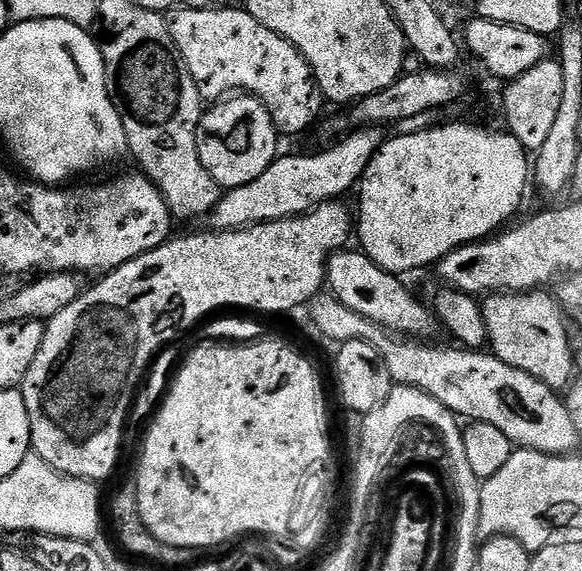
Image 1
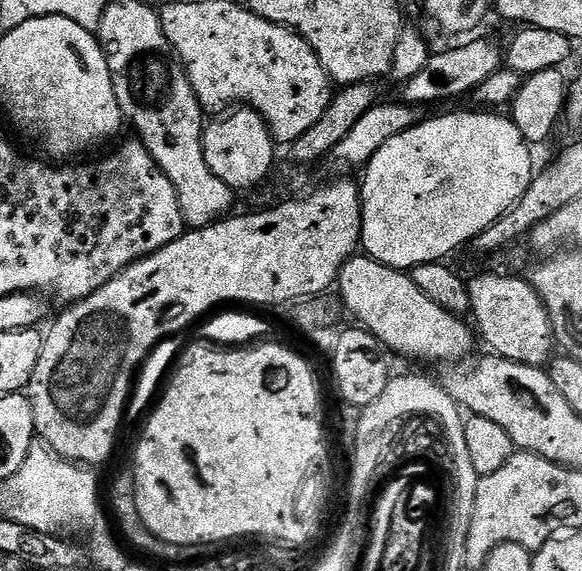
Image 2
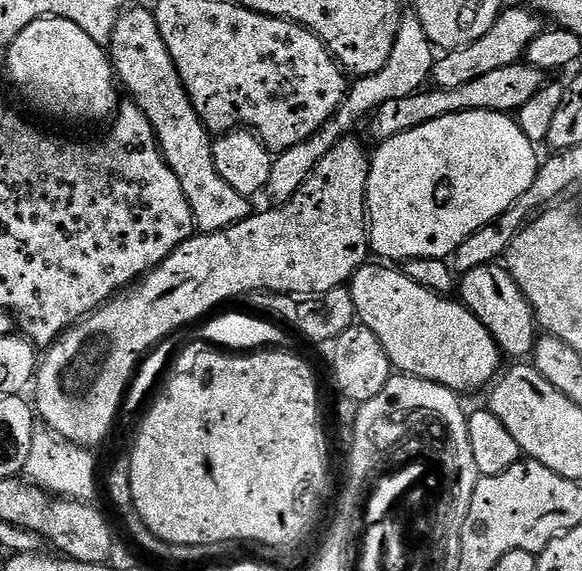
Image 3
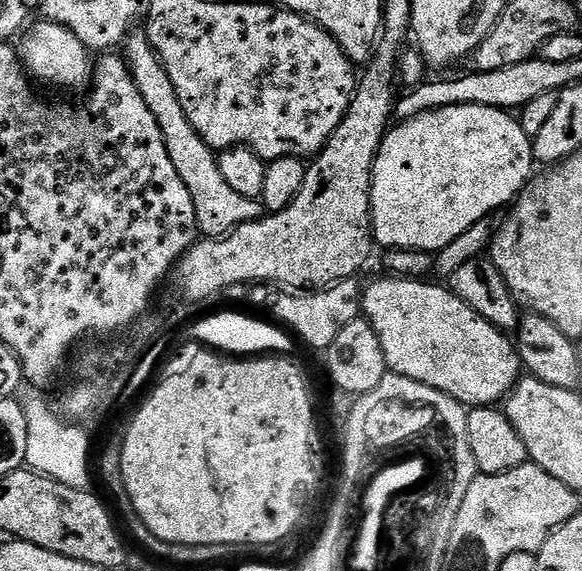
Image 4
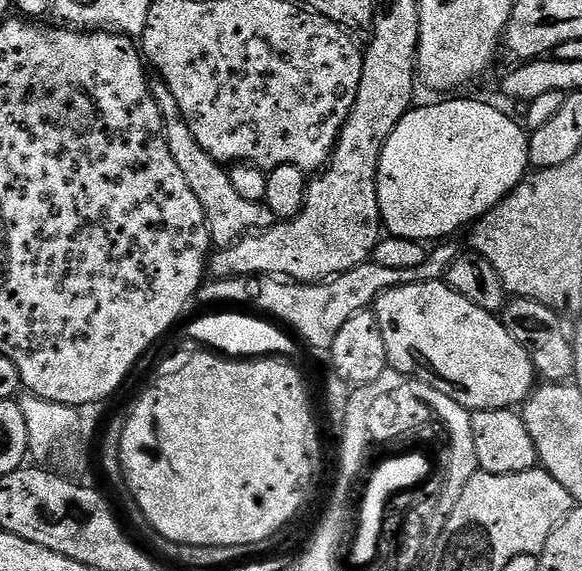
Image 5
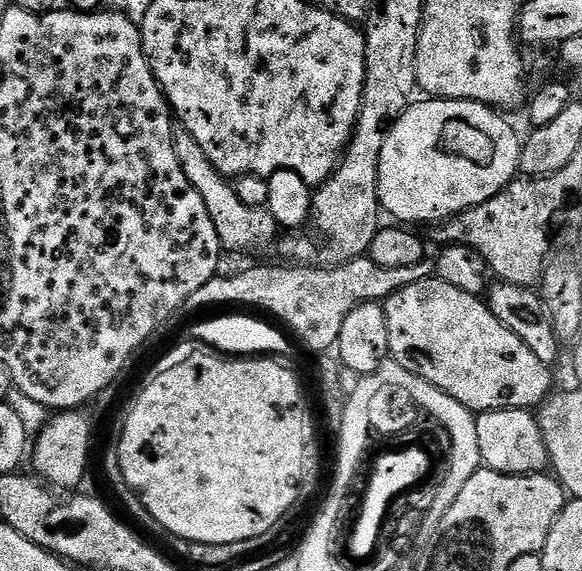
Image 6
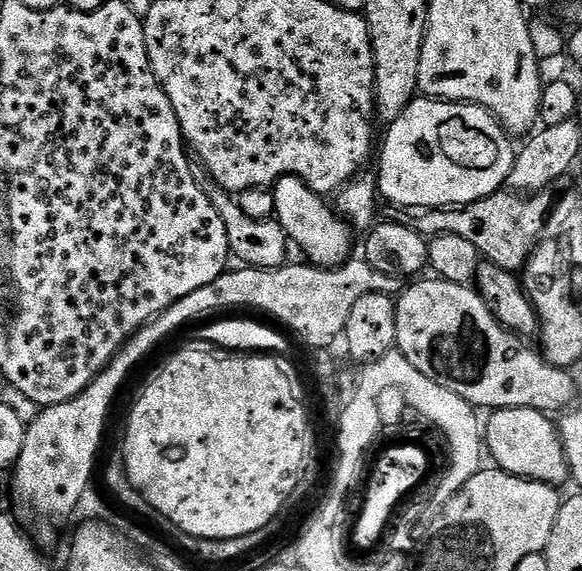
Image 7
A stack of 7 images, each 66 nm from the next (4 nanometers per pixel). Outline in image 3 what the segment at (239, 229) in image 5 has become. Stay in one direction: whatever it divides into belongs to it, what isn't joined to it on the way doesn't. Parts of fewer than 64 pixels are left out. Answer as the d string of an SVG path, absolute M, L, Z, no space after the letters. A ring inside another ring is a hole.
M129 6L118 18L110 41L112 71L119 87L129 92L131 103L138 106L150 122L170 170L182 184L182 194L190 204L190 214L197 233L221 232L253 215L253 201L238 194L234 186L226 186L222 174L214 166L212 140L198 118L174 66L162 36L158 34L156 17L144 8Z

